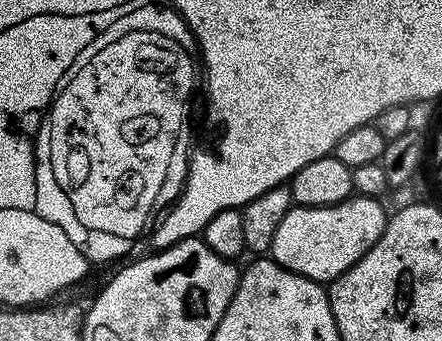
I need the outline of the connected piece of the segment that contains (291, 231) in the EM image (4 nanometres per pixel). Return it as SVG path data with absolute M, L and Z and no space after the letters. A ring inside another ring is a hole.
M353 195L349 200L324 206L323 208L291 207L288 214L284 214L284 222L280 222L276 229L276 238L272 238L269 255L278 264L319 282L333 282L338 275L347 272L358 259L370 249L382 236L386 229L388 212L381 208L379 201L372 196Z

